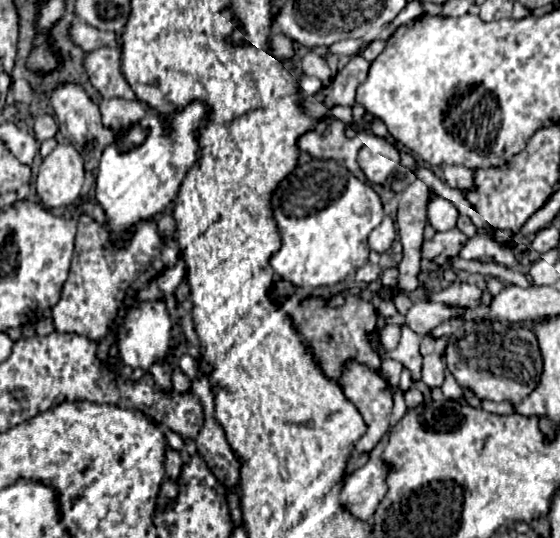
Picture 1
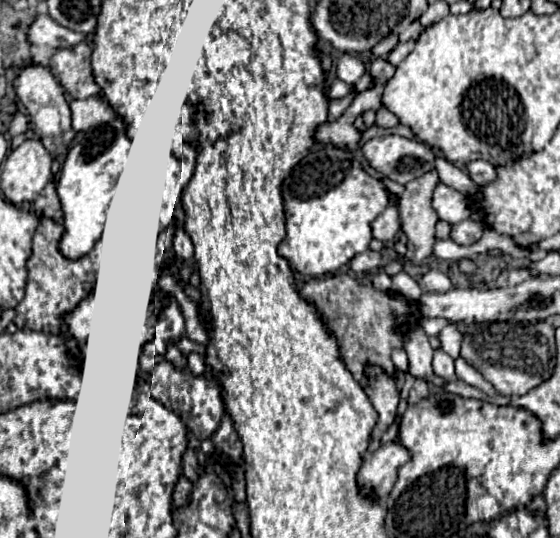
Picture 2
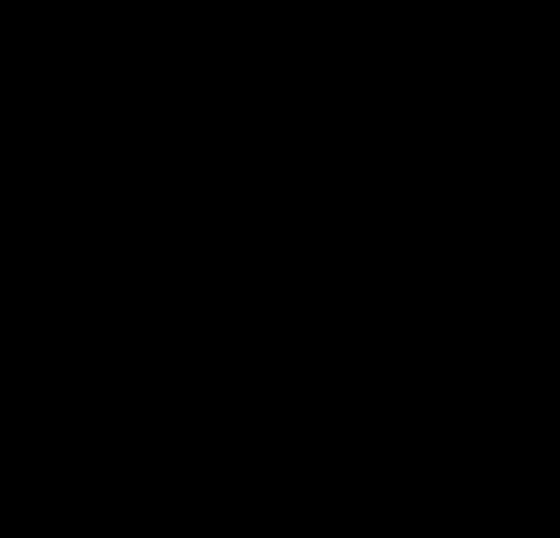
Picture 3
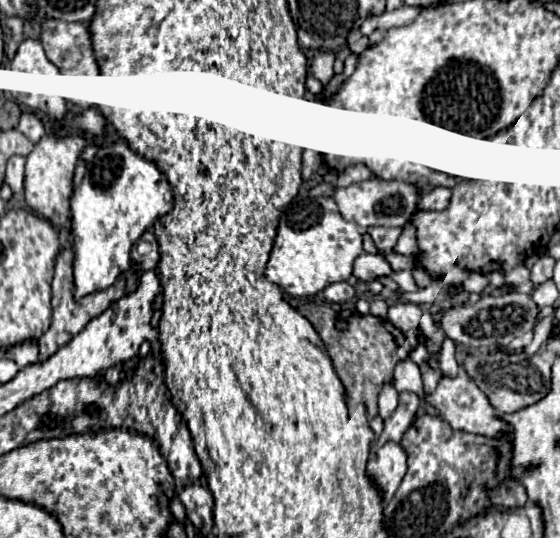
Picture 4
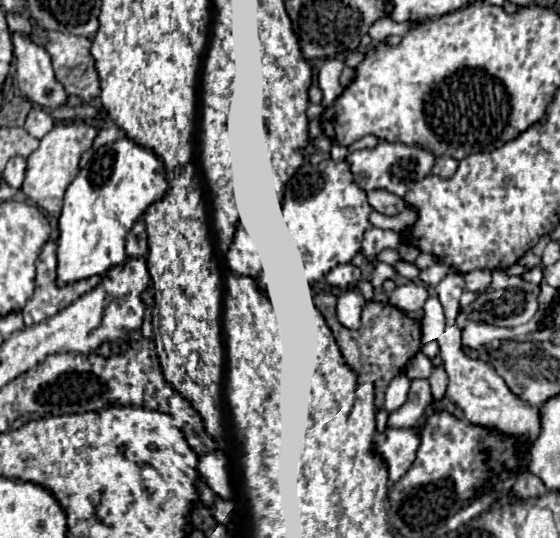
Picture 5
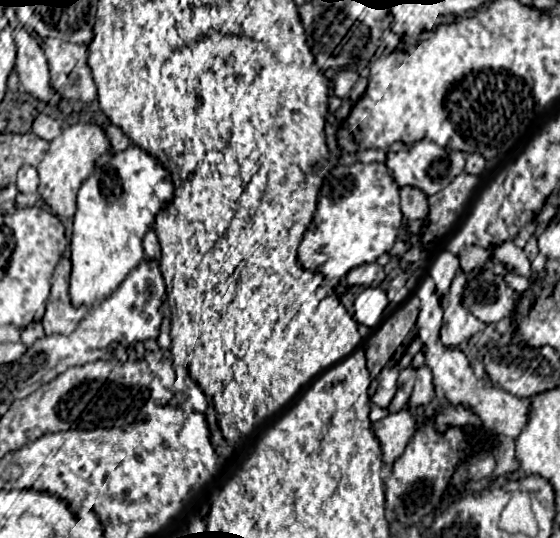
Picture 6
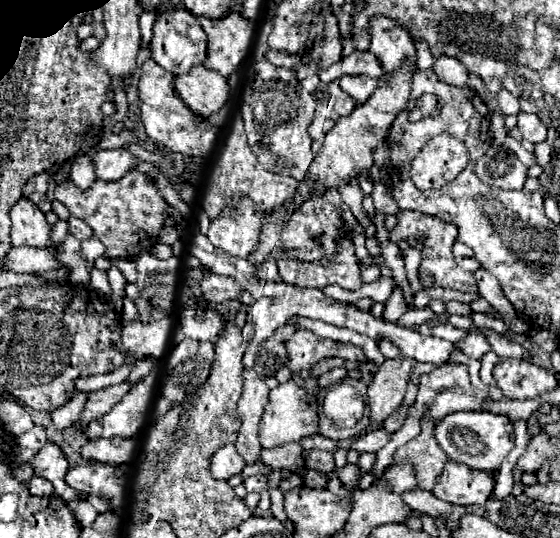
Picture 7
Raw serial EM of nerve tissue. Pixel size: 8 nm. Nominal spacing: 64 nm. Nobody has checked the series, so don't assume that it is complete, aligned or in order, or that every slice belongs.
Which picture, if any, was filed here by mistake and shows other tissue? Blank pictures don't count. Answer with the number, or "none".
7

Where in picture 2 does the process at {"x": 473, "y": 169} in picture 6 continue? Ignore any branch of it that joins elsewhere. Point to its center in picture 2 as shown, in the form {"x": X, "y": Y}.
{"x": 483, "y": 173}

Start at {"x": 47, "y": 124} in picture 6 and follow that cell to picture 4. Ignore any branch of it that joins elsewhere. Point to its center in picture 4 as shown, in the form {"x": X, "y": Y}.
{"x": 33, "y": 129}

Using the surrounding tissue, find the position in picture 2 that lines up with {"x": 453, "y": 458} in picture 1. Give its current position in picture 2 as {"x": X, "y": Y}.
{"x": 456, "y": 446}

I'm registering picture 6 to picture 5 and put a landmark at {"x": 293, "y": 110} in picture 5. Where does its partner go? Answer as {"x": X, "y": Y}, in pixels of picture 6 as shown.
{"x": 309, "y": 123}

